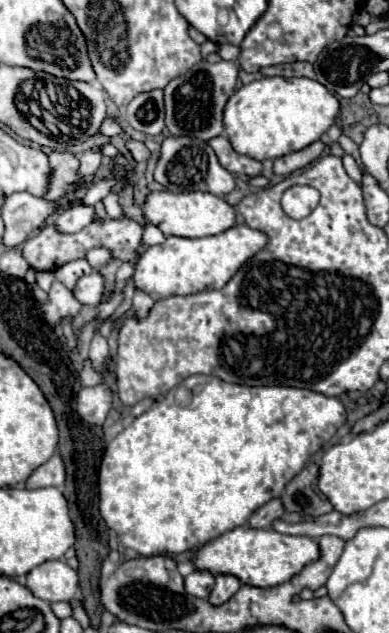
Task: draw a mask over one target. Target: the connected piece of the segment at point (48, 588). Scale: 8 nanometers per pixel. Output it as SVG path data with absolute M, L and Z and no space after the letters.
M49 560L27 574L27 588L47 602L69 602L75 596L77 572L63 560Z

